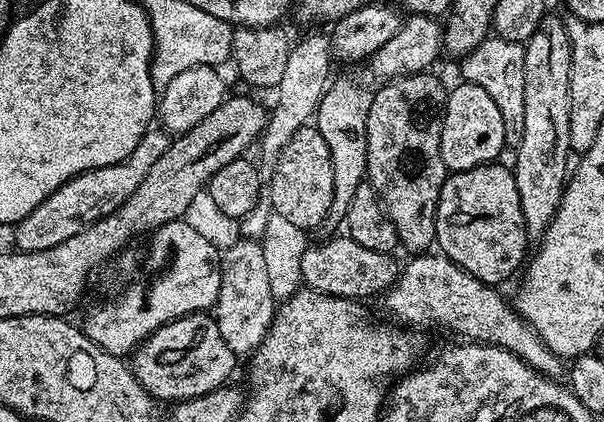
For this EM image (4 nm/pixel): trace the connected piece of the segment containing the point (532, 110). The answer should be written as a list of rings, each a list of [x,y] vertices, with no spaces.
[[[544,18],[536,32],[525,44],[525,133],[521,133],[519,146],[514,148],[513,170],[517,181],[517,193],[525,217],[528,240],[538,241],[547,232],[557,209],[563,200],[563,189],[569,178],[567,155],[572,154],[569,137],[571,116],[571,42],[566,22],[561,18]]]

